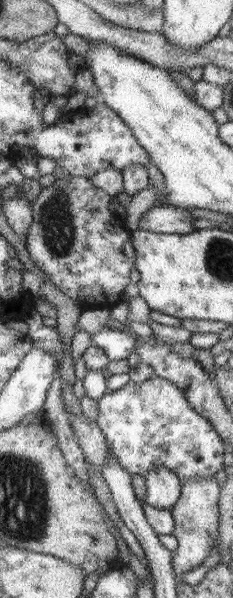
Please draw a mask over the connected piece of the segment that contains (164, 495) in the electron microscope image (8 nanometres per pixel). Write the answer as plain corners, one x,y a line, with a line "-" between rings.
156,467
144,475
146,483
146,503
154,508
171,510
180,499
181,480
174,471
166,467

